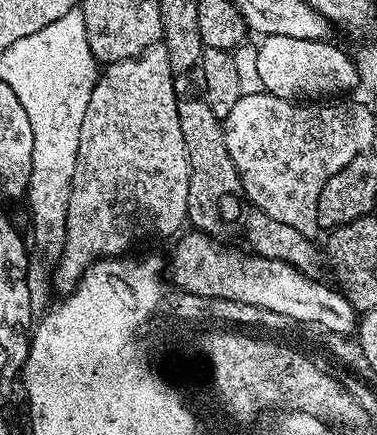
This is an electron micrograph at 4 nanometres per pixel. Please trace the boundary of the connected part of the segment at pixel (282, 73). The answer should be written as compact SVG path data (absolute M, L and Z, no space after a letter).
M271 36L270 38L265 38L262 41L262 46L257 50L257 78L261 81L260 89L267 94L274 94L280 98L287 98L290 100L325 100L328 94L341 94L337 96L345 96L348 90L358 89L359 79L357 77L357 66L353 63L352 57L347 53L344 54L337 46L332 46L332 41L322 40L316 42L315 40L295 40L295 36Z

